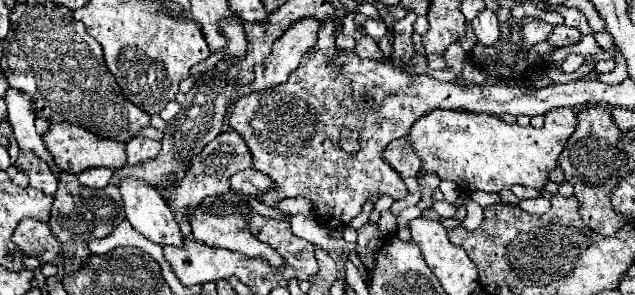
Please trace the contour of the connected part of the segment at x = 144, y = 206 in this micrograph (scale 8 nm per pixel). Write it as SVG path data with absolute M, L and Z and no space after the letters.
M122 177L118 183L118 191L124 201L126 219L138 233L154 243L178 247L182 245L184 237L180 233L180 227L170 207L156 189L144 185L144 181L140 181L138 177Z

